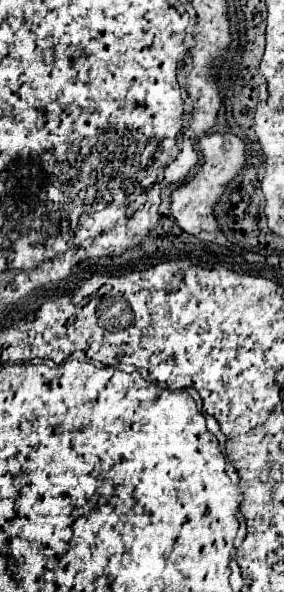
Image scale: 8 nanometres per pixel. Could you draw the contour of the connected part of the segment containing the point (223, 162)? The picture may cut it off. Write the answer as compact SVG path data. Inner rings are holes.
M212 133L206 134L198 140L198 148L204 154L204 160L202 160L204 164L198 166L196 174L192 178L188 178L186 184L182 184L178 190L174 190L172 216L176 218L178 226L184 232L194 234L196 238L200 238L204 242L222 244L223 247L230 249L232 243L228 242L228 238L220 230L214 208L216 208L220 196L224 194L226 186L230 184L230 180L234 180L242 172L242 168L246 166L246 144L242 138L232 133Z

